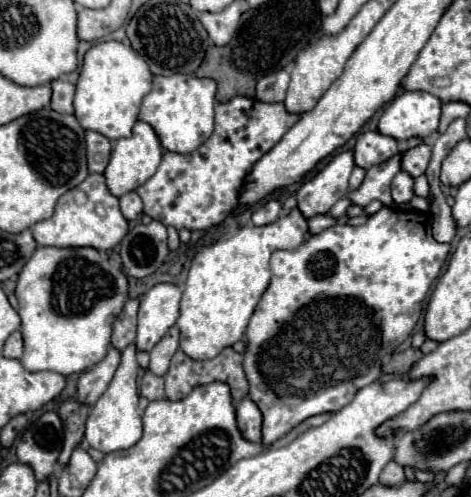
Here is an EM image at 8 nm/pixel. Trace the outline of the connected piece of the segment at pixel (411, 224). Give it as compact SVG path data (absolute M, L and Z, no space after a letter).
M382 208L362 226L332 226L318 236L310 236L296 250L272 254L272 282L250 318L246 328L248 348L244 352L250 398L264 416L264 446L280 440L314 414L344 408L352 402L356 390L380 378L382 358L392 354L412 332L422 312L422 300L450 252L450 244L438 244L432 238L430 224L430 214Z

